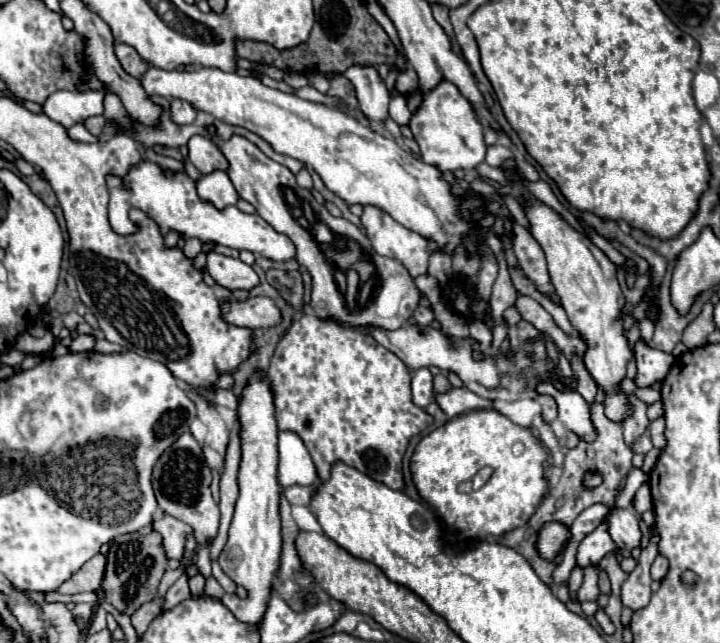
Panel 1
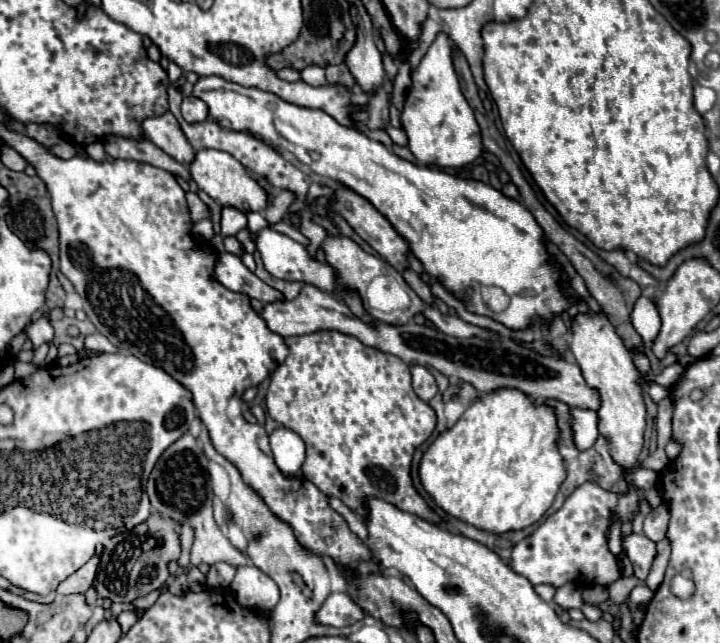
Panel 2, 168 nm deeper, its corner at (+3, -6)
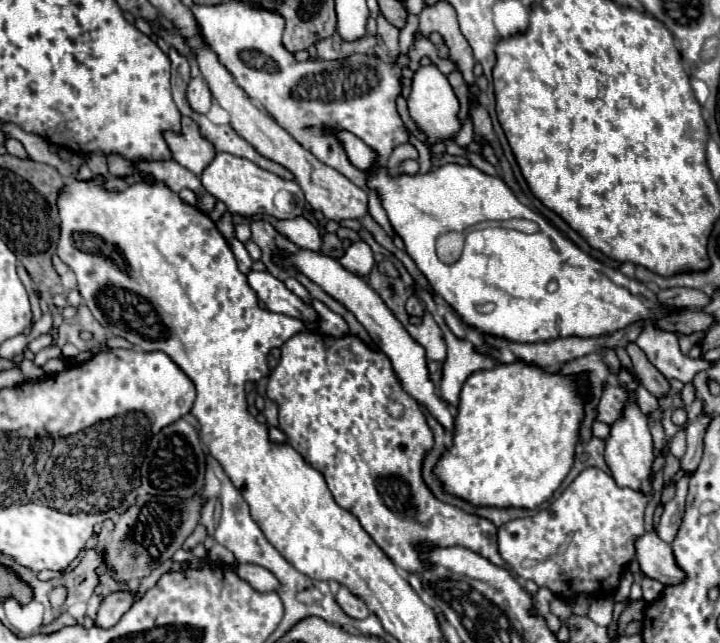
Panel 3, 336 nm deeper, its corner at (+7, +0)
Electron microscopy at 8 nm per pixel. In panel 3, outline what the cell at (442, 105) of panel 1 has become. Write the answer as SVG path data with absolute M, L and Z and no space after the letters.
M427 65L419 67L413 75L413 85L411 85L411 95L407 99L409 113L413 121L425 131L429 143L433 145L437 139L453 139L455 133L461 129L461 121L457 119L459 113L459 101L447 81L447 77L437 69L437 65Z

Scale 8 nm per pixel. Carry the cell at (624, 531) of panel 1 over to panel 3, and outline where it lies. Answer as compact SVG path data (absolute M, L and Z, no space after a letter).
M651 531L639 537L635 549L637 549L637 561L641 565L641 571L647 577L663 583L665 587L679 585L685 581L687 575L683 573L683 569L679 569L671 545L661 541L657 533Z

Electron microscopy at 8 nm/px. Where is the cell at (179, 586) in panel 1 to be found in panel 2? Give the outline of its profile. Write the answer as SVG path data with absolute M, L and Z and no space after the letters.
M185 433L181 439L177 439L167 451L159 457L157 465L153 467L149 481L147 481L147 495L153 505L153 509L163 515L169 521L177 523L189 523L195 531L195 541L191 547L191 557L185 573L177 575L173 583L169 585L169 593L173 595L185 595L187 593L187 573L191 567L199 567L201 563L213 565L219 561L241 565L251 565L249 557L243 555L239 549L235 549L229 539L221 533L219 525L213 519L213 491L207 481L207 457L203 455L199 443L195 437Z

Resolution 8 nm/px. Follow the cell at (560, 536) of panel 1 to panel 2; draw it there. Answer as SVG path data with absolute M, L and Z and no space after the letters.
M585 483L579 487L579 491L573 491L563 507L549 515L545 523L541 523L529 537L519 541L513 547L511 555L511 567L527 577L533 585L549 583L555 587L561 587L565 581L577 581L581 577L587 583L599 583L599 585L611 585L621 577L621 569L617 563L617 557L613 557L607 549L607 529L609 529L609 515L611 509L621 517L621 521L629 521L637 515L637 493L623 493L615 495L611 491L603 491L601 487L595 487L595 483Z

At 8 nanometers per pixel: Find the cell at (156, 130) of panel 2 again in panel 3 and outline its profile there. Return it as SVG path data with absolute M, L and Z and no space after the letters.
M183 117L181 125L183 125L181 133L167 131L165 141L167 141L169 149L173 151L173 159L179 165L183 165L185 169L189 169L191 173L199 175L213 161L215 147L211 141L207 141L201 135L199 125L193 119Z

